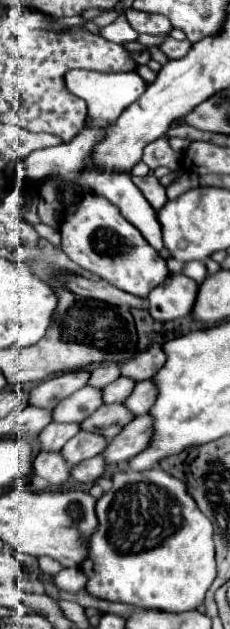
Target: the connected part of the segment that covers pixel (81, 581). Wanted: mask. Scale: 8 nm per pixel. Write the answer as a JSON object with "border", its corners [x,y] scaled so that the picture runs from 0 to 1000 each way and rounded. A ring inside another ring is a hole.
{"border":[[[283,903],[230,922],[265,938],[291,938],[291,941],[335,941],[335,938],[361,938],[370,932],[370,916],[343,909],[343,903]]]}

